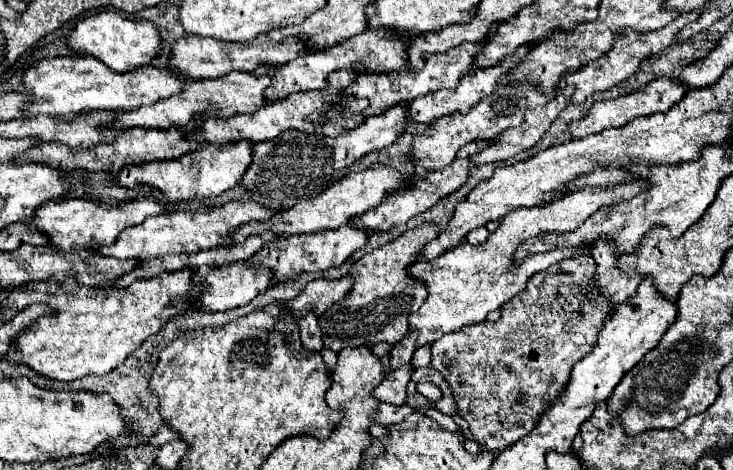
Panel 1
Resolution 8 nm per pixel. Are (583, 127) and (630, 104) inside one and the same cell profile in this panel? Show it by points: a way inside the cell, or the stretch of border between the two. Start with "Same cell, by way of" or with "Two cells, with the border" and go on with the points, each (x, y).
Same cell, by way of (589, 129)

